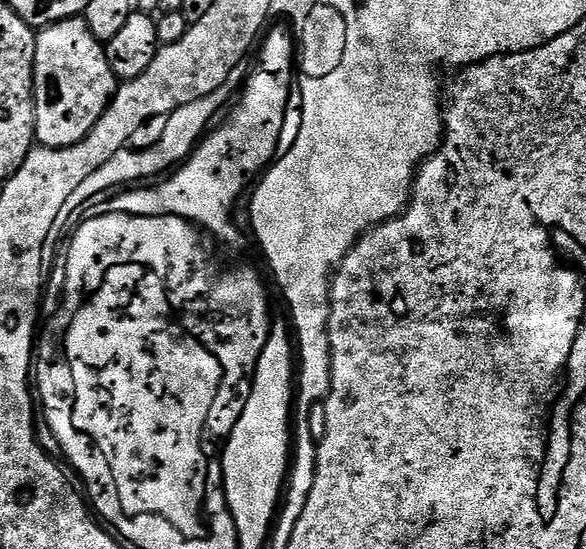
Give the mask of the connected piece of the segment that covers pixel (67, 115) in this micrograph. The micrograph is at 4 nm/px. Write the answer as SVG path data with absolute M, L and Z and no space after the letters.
M73 16L55 24L49 24L37 33L34 41L34 135L44 148L76 146L100 122L106 107L114 99L116 77L108 66L103 41L88 30L82 16Z

